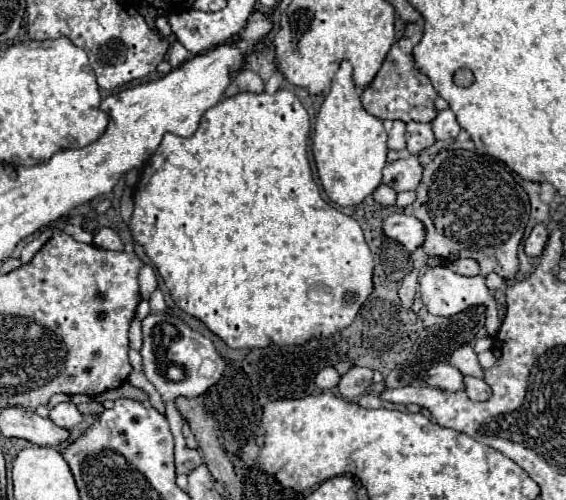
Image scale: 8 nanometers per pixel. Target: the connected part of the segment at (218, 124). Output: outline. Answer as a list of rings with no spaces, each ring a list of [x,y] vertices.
[[[280,89],[274,95],[270,95],[270,93],[238,93],[238,95],[230,97],[230,99],[222,99],[218,105],[214,105],[214,107],[210,107],[206,111],[206,123],[202,123],[202,127],[198,127],[196,137],[190,137],[190,139],[172,137],[170,143],[162,143],[162,147],[156,149],[156,153],[152,155],[152,159],[148,161],[148,165],[144,167],[144,171],[140,175],[140,181],[136,183],[136,189],[134,189],[134,213],[132,213],[132,219],[130,219],[130,233],[132,233],[134,241],[138,241],[144,247],[146,255],[150,257],[150,261],[154,263],[154,267],[158,269],[158,273],[162,275],[162,279],[166,281],[166,285],[168,285],[168,289],[170,289],[172,299],[176,301],[176,305],[182,311],[186,311],[188,315],[200,319],[212,333],[216,333],[220,339],[224,339],[226,345],[230,345],[232,349],[256,349],[256,347],[260,349],[260,347],[268,347],[272,343],[274,345],[304,345],[310,339],[316,339],[316,337],[326,337],[328,339],[328,337],[332,337],[332,335],[336,335],[342,329],[346,329],[346,327],[352,325],[352,321],[356,319],[360,307],[364,305],[364,301],[372,293],[372,285],[374,285],[372,283],[374,259],[372,259],[372,253],[370,253],[370,249],[368,249],[368,245],[364,241],[364,233],[362,233],[362,229],[360,229],[360,225],[358,225],[358,221],[354,217],[344,215],[342,211],[338,211],[336,207],[332,207],[324,199],[320,199],[320,191],[318,191],[318,185],[312,179],[312,171],[310,171],[310,163],[308,163],[308,149],[306,149],[308,147],[308,135],[310,135],[310,117],[308,117],[308,111],[304,109],[304,105],[300,103],[300,99],[292,91]]]

